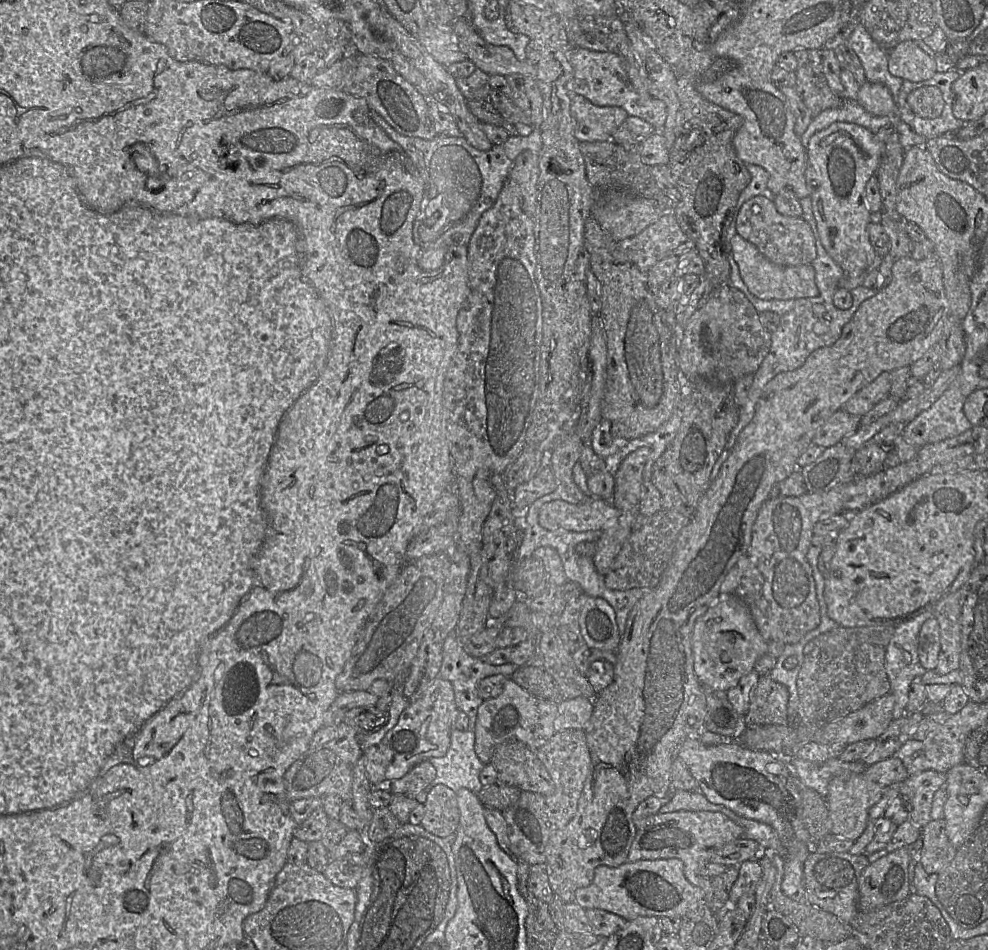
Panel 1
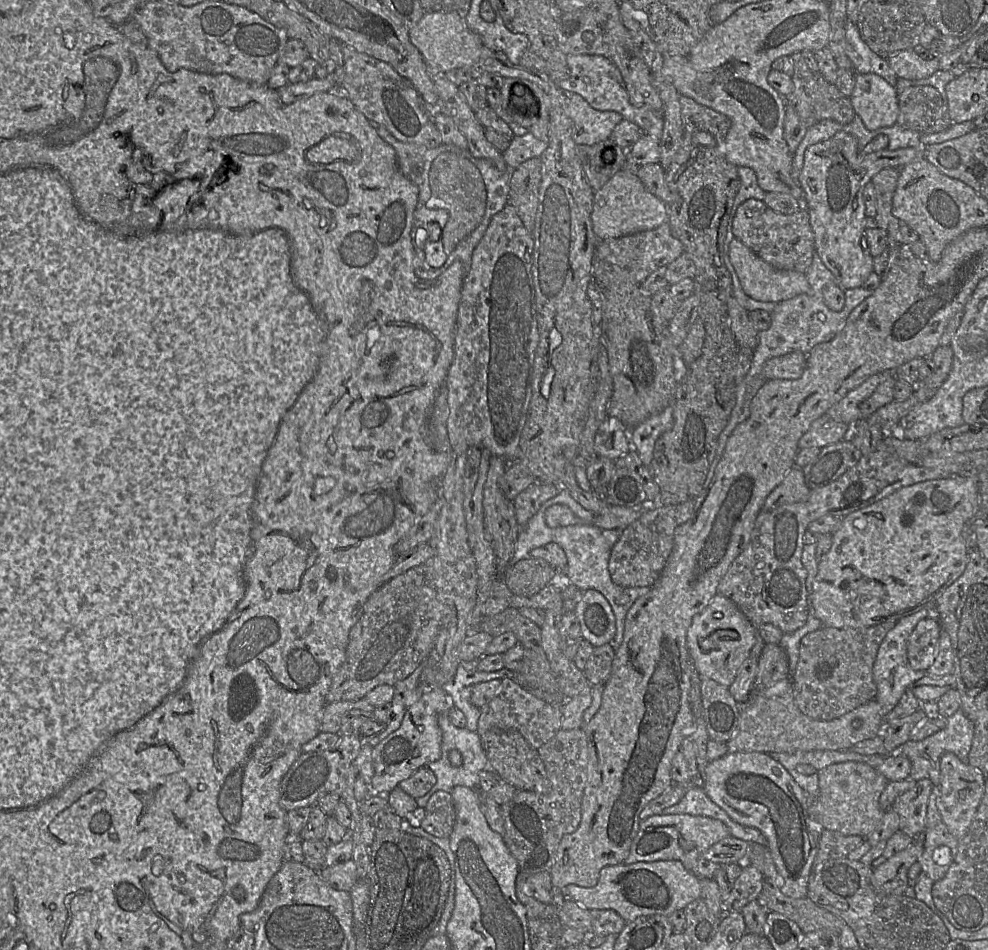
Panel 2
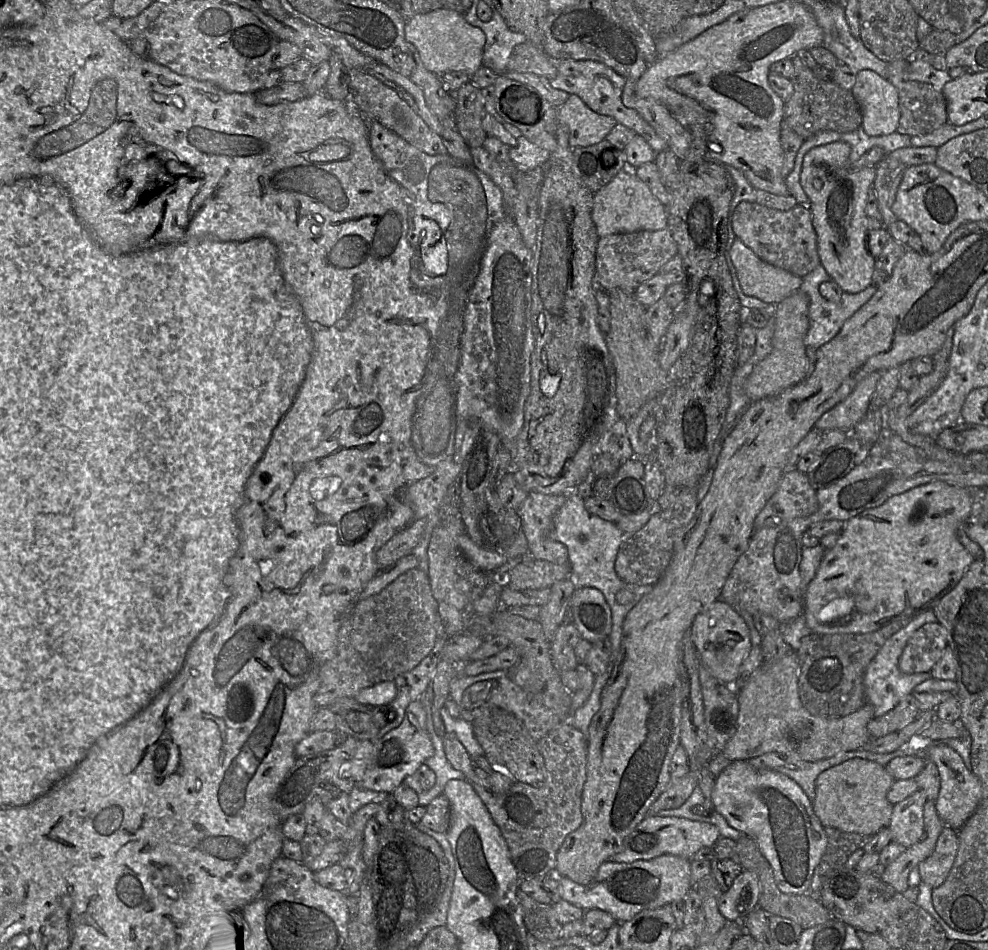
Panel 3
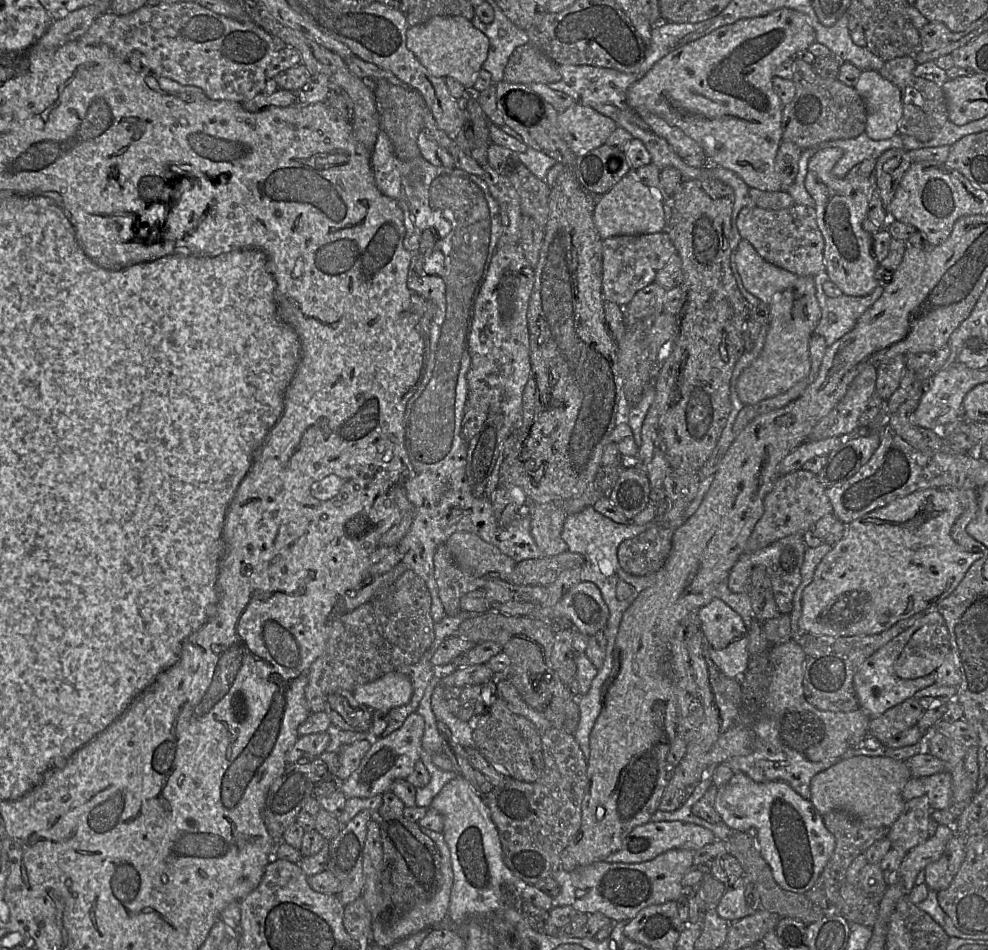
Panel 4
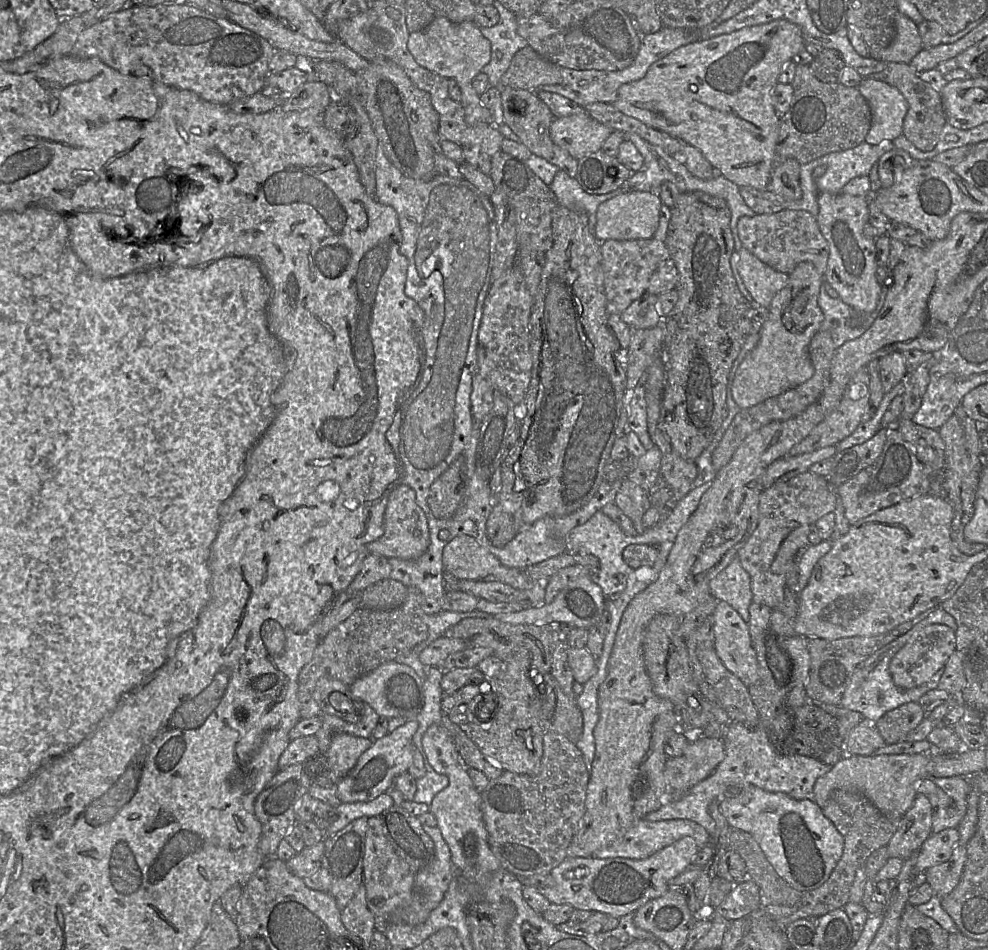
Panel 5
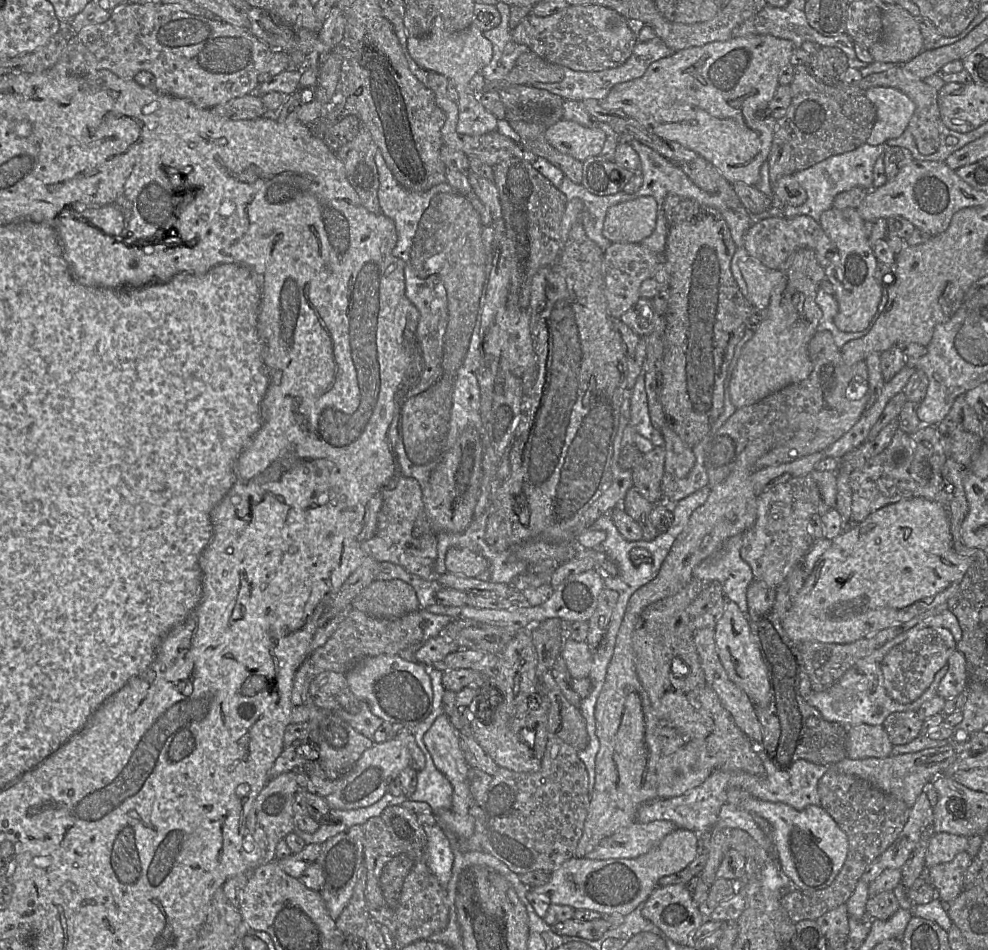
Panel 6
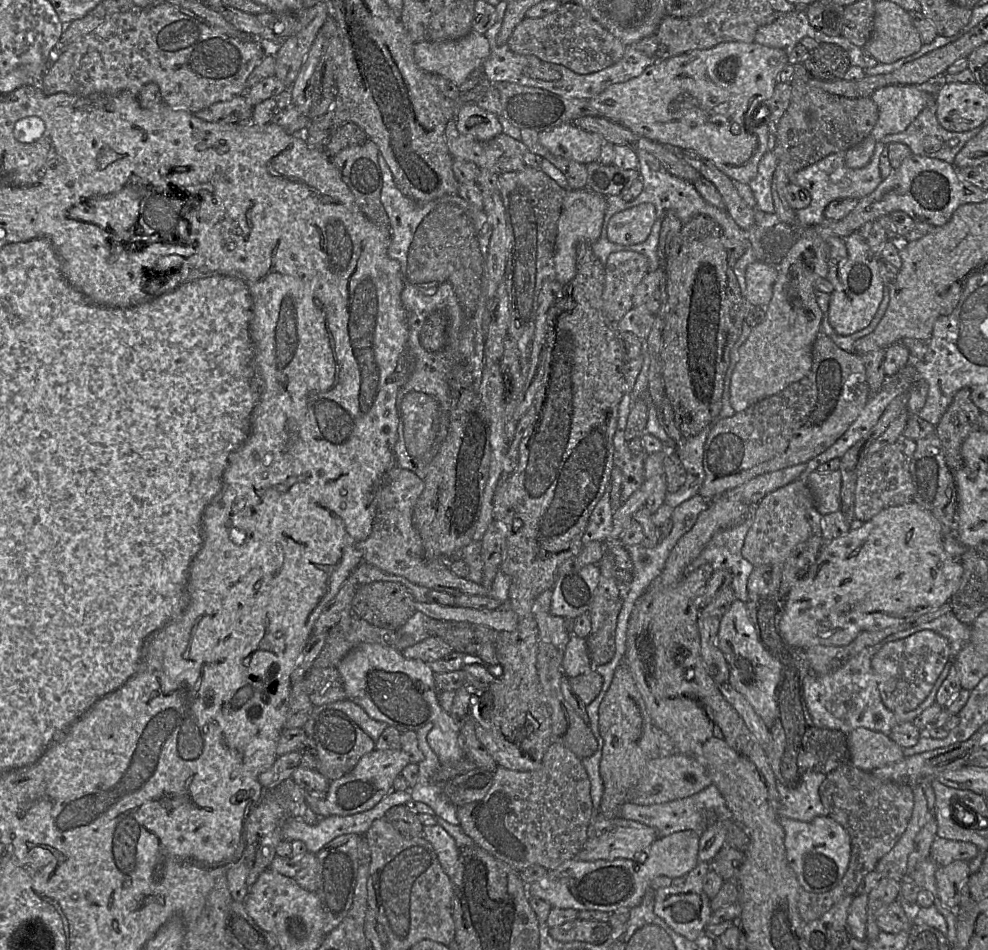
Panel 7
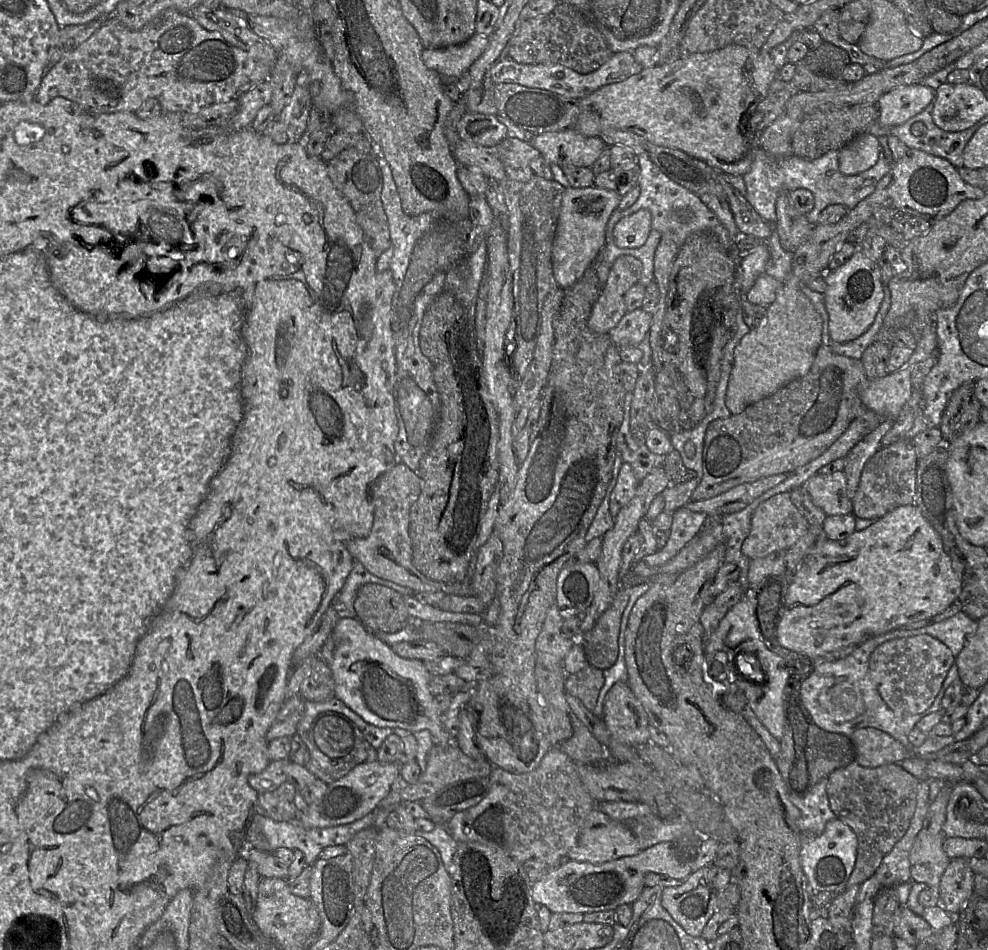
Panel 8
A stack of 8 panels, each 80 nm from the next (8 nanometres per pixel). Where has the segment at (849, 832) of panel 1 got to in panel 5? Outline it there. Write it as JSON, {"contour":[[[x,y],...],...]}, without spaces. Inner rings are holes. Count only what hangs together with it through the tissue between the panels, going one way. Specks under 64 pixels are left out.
{"contour":[[[931,753],[844,756],[815,781],[814,802],[822,808],[834,790],[848,789],[864,795],[887,818],[902,818],[913,805],[918,783],[929,777],[930,759]]]}

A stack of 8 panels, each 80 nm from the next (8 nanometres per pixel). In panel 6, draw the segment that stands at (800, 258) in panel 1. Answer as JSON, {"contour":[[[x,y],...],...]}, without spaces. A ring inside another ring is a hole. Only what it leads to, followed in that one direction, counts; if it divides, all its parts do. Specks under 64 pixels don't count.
{"contour":[[[810,216],[771,217],[753,225],[744,235],[744,248],[750,257],[760,261],[765,266],[780,270],[789,256],[800,248],[809,248],[815,252],[818,263],[826,269],[835,258],[837,248],[826,235],[818,221]]]}

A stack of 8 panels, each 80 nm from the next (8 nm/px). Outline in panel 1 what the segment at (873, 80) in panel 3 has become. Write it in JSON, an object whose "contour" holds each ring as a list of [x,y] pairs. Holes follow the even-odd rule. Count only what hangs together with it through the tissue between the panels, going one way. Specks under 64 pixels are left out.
{"contour":[[[866,81],[859,87],[855,99],[867,112],[876,116],[889,116],[896,111],[890,90],[881,83]]]}

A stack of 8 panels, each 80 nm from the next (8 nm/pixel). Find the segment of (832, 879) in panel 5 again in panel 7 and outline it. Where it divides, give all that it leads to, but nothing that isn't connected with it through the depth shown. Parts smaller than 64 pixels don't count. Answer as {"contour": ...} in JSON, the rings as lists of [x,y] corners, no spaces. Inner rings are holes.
{"contour":[[[851,763],[825,774],[825,779],[819,786],[819,796],[827,815],[847,831],[851,853],[847,870],[836,887],[822,893],[801,889],[797,908],[805,922],[819,919],[838,901],[846,896],[857,894],[863,878],[875,870],[879,860],[903,835],[914,806],[914,793],[911,786],[879,779],[870,771],[859,769]]]}

